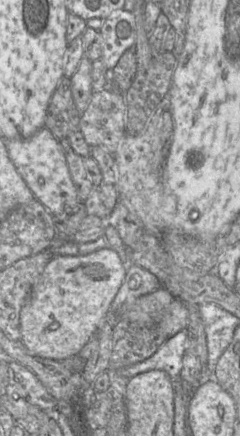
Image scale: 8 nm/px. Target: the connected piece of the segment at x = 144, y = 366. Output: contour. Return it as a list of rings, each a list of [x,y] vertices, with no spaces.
[[[182,330],[167,339],[150,358],[129,367],[115,370],[115,372],[126,379],[131,379],[141,373],[162,370],[170,376],[172,381],[181,379],[182,359],[187,338],[187,330]]]

